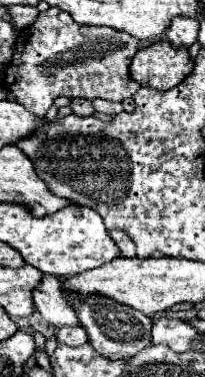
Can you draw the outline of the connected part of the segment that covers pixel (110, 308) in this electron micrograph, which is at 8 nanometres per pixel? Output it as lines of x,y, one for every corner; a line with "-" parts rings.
92,296
92,298
84,300
84,304
76,302
76,314
78,314
80,324
86,328
92,346
110,360
130,358
152,344
152,340
150,340
152,318
148,318
146,314
138,314
136,310
130,310
128,306
120,306
118,302
112,302
110,298

